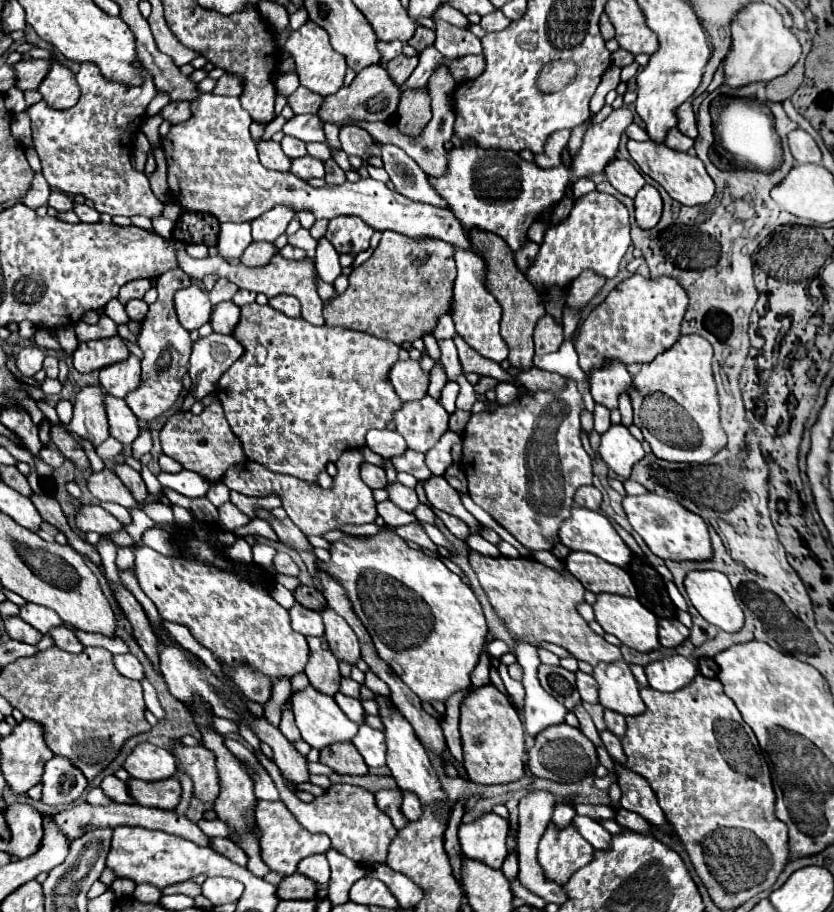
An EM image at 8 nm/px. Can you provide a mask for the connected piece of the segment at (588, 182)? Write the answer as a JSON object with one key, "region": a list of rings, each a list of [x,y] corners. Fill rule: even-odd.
{"region":[[[581,177],[581,179],[577,179],[577,183],[573,185],[573,195],[575,195],[575,197],[581,197],[581,195],[593,191],[593,189],[595,189],[593,179],[591,179],[591,177]]]}

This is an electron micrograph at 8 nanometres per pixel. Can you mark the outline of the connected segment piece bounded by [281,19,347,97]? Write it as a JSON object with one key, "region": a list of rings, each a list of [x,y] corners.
{"region":[[[311,19],[301,29],[291,31],[289,39],[281,47],[295,59],[299,81],[307,89],[325,97],[325,95],[337,93],[343,87],[343,77],[345,77],[345,69],[347,69],[345,57],[341,53],[333,51],[331,43],[329,43],[329,33],[325,33],[323,27],[319,27]]]}

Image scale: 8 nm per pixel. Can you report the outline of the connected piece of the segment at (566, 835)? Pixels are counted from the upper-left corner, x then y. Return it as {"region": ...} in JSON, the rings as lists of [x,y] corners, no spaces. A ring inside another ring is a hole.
{"region":[[[549,823],[539,841],[537,859],[545,871],[545,877],[563,885],[573,871],[581,869],[589,863],[589,859],[593,859],[593,847],[579,835],[575,825],[557,829],[553,823]]]}

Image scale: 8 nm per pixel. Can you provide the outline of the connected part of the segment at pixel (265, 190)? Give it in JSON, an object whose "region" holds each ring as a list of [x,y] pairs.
{"region":[[[203,93],[195,101],[191,101],[191,117],[183,123],[171,125],[169,133],[161,139],[163,151],[165,151],[165,161],[167,161],[167,185],[171,195],[177,199],[177,203],[185,211],[199,211],[199,213],[211,213],[219,219],[219,223],[231,221],[231,223],[245,223],[253,221],[265,211],[273,209],[275,205],[287,205],[295,213],[309,211],[315,215],[315,219],[333,219],[337,215],[359,215],[365,223],[369,223],[377,231],[399,231],[401,235],[407,237],[437,237],[447,241],[449,245],[469,249],[467,235],[457,223],[453,211],[449,209],[439,209],[429,203],[419,203],[405,199],[401,193],[387,189],[385,183],[379,183],[371,177],[359,179],[357,183],[345,181],[343,185],[325,185],[325,187],[311,187],[307,181],[297,179],[291,173],[277,173],[269,171],[259,163],[257,157],[257,147],[255,141],[249,135],[249,125],[251,117],[243,111],[239,97],[217,97],[213,93]]]}

